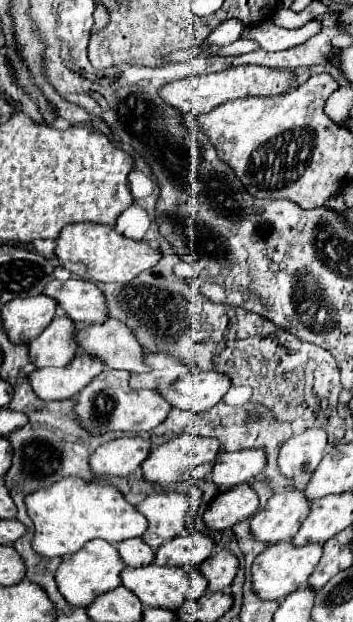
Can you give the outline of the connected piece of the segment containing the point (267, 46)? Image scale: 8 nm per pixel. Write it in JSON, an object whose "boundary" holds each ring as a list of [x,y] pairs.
{"boundary":[[[262,21],[258,25],[248,25],[244,27],[240,39],[252,39],[256,41],[264,51],[282,51],[282,49],[292,49],[304,41],[308,41],[310,37],[314,37],[320,31],[320,23],[318,21],[308,21],[304,27],[300,29],[282,29],[278,25],[274,25],[272,21]]]}

